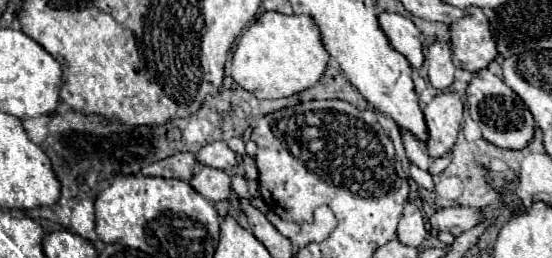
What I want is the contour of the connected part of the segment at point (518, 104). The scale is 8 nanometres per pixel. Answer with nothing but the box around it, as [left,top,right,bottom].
[466,69,536,149]

